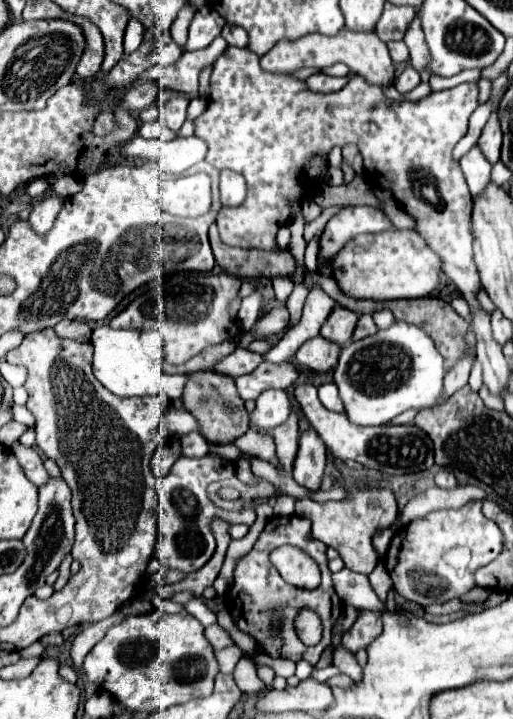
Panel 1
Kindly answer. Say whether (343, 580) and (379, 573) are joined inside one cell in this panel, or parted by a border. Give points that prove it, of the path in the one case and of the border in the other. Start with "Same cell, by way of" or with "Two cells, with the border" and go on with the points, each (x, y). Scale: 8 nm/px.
Two cells, with the border (368, 574), (369, 581), (371, 582), (373, 591), (375, 591), (375, 593), (377, 594), (379, 601), (382, 601), (382, 604), (384, 604)

